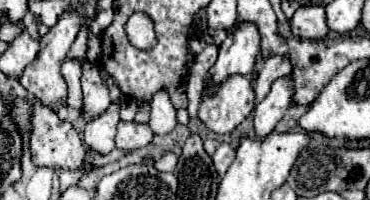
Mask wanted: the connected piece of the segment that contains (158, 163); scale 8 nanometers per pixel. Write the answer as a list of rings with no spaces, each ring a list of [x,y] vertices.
[[[165,152],[161,158],[155,160],[155,168],[161,170],[161,172],[173,172],[177,164],[177,154],[175,152]]]

